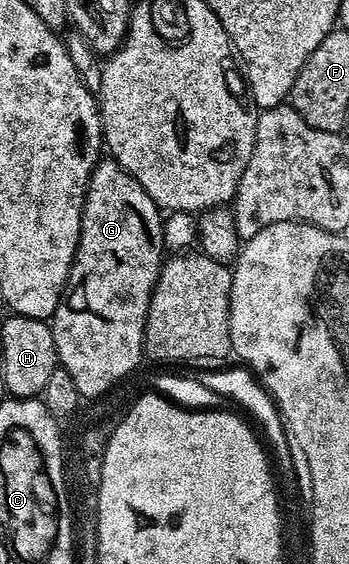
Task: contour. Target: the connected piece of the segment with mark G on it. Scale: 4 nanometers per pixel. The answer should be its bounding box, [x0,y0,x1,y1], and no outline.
[51,160,167,400]

